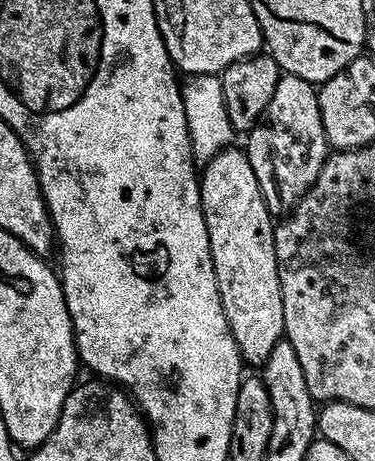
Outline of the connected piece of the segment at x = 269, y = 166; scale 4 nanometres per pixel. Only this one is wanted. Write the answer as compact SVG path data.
M283 74L277 80L277 89L273 91L273 100L269 100L269 108L265 108L259 125L254 126L246 138L245 153L249 164L253 164L253 172L257 172L257 184L261 184L261 192L269 212L272 216L290 214L301 196L305 196L305 192L309 192L309 188L317 180L329 153L325 124L321 124L318 89L309 80L301 80L301 76Z

